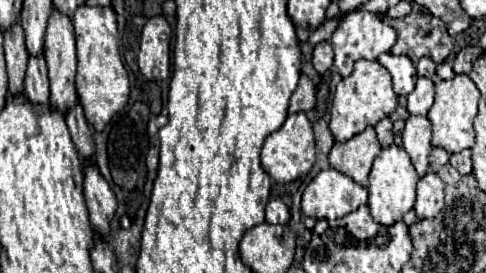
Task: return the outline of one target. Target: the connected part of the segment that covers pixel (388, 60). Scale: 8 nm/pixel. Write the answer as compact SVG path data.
M383 53L377 59L393 77L393 91L397 95L409 95L415 89L415 81L417 81L417 73L415 73L415 65L409 61L409 57L401 55L391 55L391 53Z

